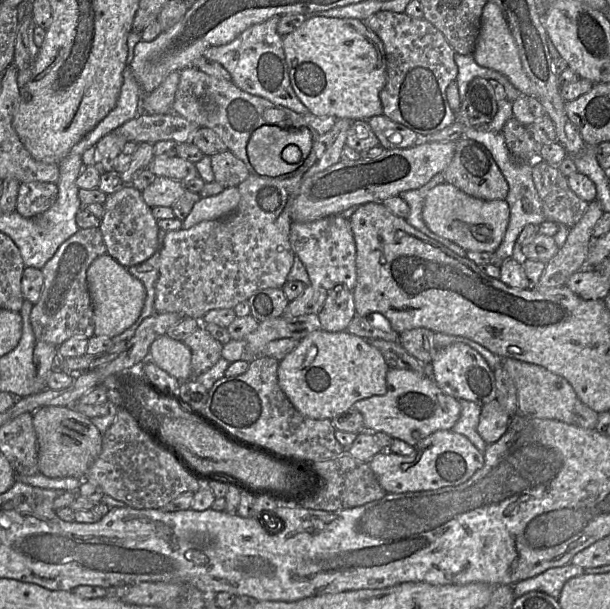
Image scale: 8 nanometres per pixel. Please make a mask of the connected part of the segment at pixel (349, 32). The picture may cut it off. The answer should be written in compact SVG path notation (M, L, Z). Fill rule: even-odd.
M312 16L307 18L299 28L283 36L283 47L292 88L301 102L309 109L310 113L319 117L334 116L337 119L347 118L351 120L369 120L373 116L383 114L380 92L386 84L386 57L384 46L380 38L365 25L364 21L356 18Z

